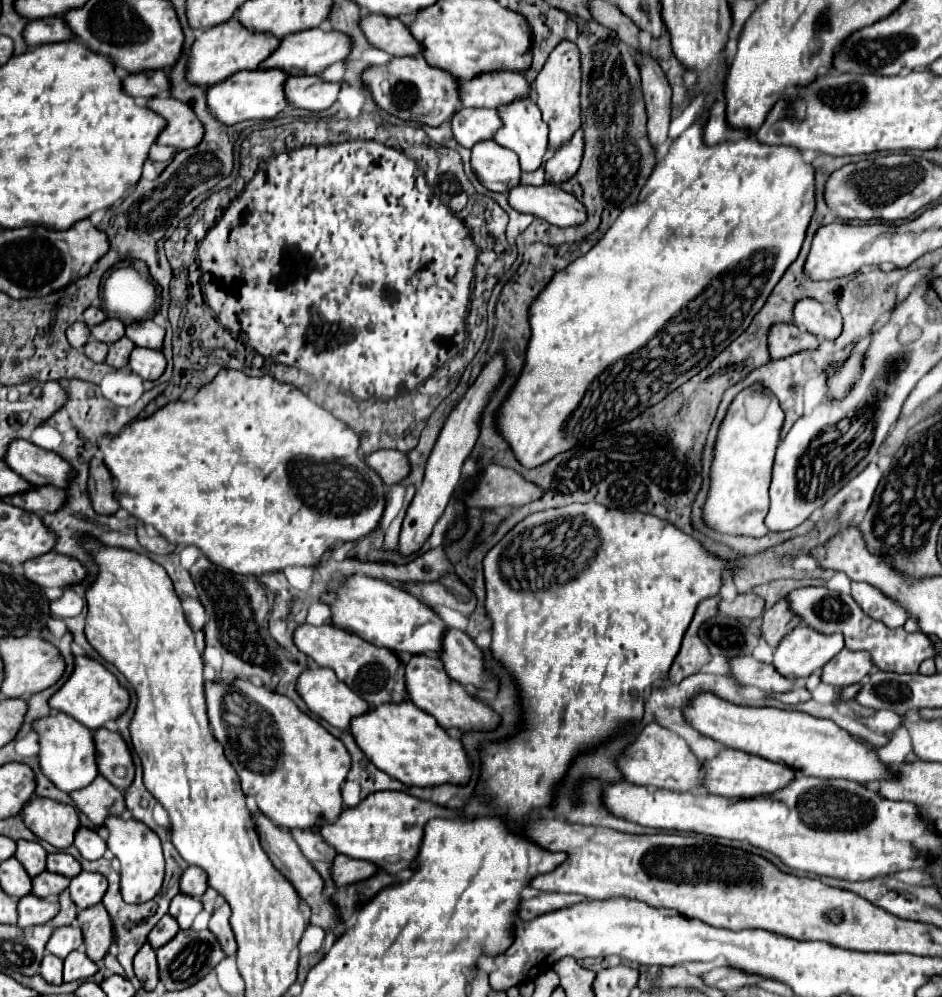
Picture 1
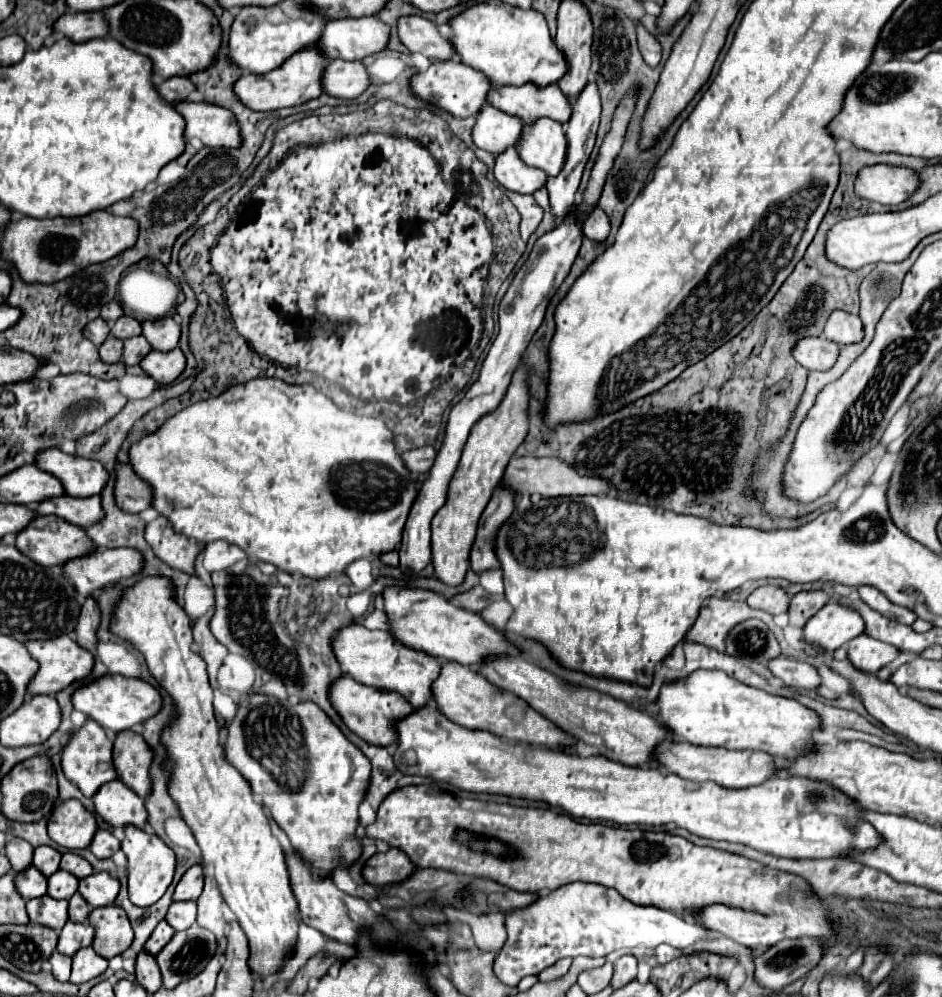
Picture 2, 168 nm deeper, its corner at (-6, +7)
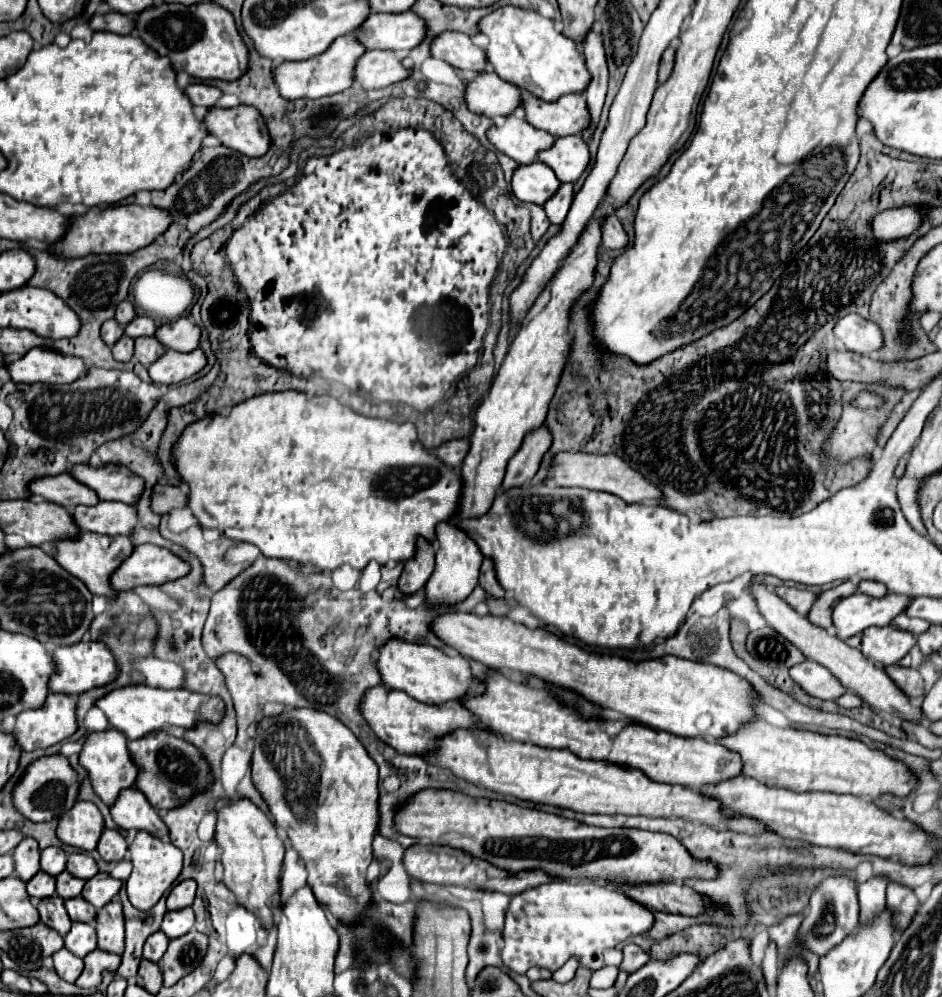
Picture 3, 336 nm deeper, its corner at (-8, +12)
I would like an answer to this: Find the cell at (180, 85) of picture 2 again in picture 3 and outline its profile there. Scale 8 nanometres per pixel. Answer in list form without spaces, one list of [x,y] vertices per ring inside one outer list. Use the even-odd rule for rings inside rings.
[[[190,84],[186,88],[186,96],[190,98],[190,102],[198,108],[214,108],[218,104],[218,100],[222,98],[222,92],[214,86],[206,86],[206,84]]]

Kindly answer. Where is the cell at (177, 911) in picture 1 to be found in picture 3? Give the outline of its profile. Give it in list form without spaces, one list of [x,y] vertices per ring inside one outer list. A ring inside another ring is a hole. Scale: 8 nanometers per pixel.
[[[184,908],[184,910],[172,910],[172,912],[166,912],[164,916],[164,922],[162,922],[162,932],[174,940],[174,938],[180,938],[184,934],[188,934],[194,926],[194,912],[192,908]]]

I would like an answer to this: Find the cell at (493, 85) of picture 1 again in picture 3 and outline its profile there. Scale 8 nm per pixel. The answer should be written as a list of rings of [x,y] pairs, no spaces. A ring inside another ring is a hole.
[[[524,92],[524,116],[526,120],[544,132],[550,132],[556,138],[582,134],[590,128],[590,112],[586,106],[584,94],[580,96],[562,96],[556,104],[548,104],[532,94]]]

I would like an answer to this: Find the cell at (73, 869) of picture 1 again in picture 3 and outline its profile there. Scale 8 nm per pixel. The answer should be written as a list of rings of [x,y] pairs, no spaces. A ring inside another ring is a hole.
[[[72,854],[72,856],[68,858],[66,870],[68,870],[72,876],[82,878],[82,880],[90,880],[92,876],[98,874],[98,866],[96,866],[94,858],[88,856],[88,854]]]

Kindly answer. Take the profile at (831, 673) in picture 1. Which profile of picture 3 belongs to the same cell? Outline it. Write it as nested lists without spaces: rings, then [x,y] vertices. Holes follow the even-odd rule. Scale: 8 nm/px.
[[[870,626],[862,636],[862,652],[878,664],[896,664],[916,644],[916,636],[898,626]]]

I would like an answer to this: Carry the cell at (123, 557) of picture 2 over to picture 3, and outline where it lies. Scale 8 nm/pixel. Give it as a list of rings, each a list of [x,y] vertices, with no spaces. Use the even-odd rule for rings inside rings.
[[[142,544],[134,548],[134,554],[114,572],[112,586],[116,590],[132,590],[136,586],[160,586],[190,572],[190,564],[168,548],[154,544]]]

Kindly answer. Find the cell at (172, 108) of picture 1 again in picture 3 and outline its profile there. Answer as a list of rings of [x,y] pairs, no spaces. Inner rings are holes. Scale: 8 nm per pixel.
[[[236,106],[230,110],[210,108],[204,116],[206,130],[222,140],[224,146],[246,156],[264,156],[270,136],[262,114],[252,106]]]

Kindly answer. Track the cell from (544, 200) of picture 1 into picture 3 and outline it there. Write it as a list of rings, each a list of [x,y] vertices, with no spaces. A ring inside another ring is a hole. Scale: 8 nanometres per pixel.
[[[610,214],[608,220],[604,222],[602,246],[608,248],[608,250],[622,250],[622,248],[628,246],[628,234],[626,234],[626,230],[622,228],[620,220],[614,214]]]

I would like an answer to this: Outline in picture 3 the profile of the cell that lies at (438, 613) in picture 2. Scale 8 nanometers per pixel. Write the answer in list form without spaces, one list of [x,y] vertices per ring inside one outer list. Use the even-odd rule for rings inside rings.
[[[446,612],[436,618],[432,624],[432,630],[438,634],[442,642],[458,650],[464,658],[474,658],[482,662],[484,666],[492,670],[516,670],[526,676],[536,676],[544,680],[546,684],[552,684],[554,688],[564,688],[580,694],[584,700],[596,704],[604,710],[614,710],[624,714],[626,718],[656,728],[664,732],[672,732],[676,736],[686,738],[704,738],[704,740],[718,740],[720,736],[732,734],[740,724],[754,720],[754,702],[758,700],[758,694],[752,690],[752,686],[736,676],[730,670],[704,664],[704,662],[690,662],[676,656],[662,656],[656,660],[628,660],[624,656],[610,656],[610,654],[598,654],[588,652],[576,644],[570,644],[556,634],[544,630],[544,628],[528,628],[524,624],[512,622],[510,618],[500,616],[478,616],[478,614],[462,614],[462,612]]]

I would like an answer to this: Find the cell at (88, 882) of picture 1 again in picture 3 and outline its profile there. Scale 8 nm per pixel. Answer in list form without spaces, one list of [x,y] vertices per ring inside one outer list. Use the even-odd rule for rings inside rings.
[[[98,872],[94,878],[90,878],[82,890],[82,898],[86,898],[96,910],[106,906],[120,890],[122,882],[112,878],[110,874]]]

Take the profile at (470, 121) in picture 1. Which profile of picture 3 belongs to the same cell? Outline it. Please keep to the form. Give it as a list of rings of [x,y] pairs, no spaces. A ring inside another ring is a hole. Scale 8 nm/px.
[[[522,108],[504,118],[504,124],[490,128],[488,138],[500,152],[510,156],[518,164],[536,162],[538,154],[552,148],[554,144],[554,136],[540,132],[538,128],[532,128],[528,124]]]

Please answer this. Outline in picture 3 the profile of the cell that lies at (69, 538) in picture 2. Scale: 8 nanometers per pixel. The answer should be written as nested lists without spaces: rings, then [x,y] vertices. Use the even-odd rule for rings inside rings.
[[[84,532],[84,540],[80,540],[80,544],[72,544],[72,540],[60,540],[56,548],[58,548],[56,562],[62,568],[66,568],[72,576],[80,578],[92,594],[104,598],[118,596],[118,590],[112,588],[110,578],[118,570],[118,566],[134,552],[134,544],[130,542],[128,536],[94,536],[90,532]]]

